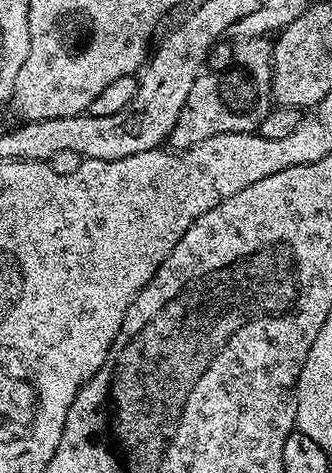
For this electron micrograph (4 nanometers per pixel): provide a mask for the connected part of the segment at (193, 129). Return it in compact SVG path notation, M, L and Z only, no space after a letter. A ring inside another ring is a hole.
M267 37L246 38L235 43L236 51L232 54L232 66L225 70L216 70L213 74L201 72L190 88L190 96L186 96L186 104L182 104L182 112L178 112L178 124L170 132L167 145L179 152L194 148L194 144L202 144L202 140L210 140L210 136L219 134L250 134L259 131L262 120L273 109L272 100L272 47Z

